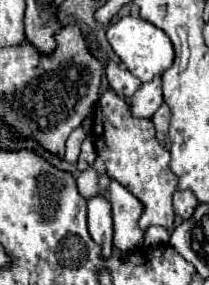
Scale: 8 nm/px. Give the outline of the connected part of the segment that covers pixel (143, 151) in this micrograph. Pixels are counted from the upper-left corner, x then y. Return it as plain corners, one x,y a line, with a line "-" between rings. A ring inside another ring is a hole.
113,90
101,94
93,110
93,126
91,126
91,140
99,158
107,166
107,174
121,182
131,194
135,194
145,210
139,220
141,230
157,224
167,230
173,226
173,204
171,198
177,190
177,178
169,168
169,152
159,144
153,128
151,118
135,118
131,116
131,106
125,98
117,96

